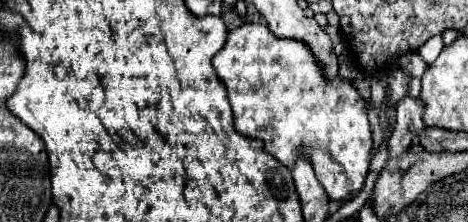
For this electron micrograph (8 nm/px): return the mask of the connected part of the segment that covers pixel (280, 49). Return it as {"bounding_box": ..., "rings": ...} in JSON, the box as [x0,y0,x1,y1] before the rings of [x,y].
{"bounding_box":[213,24,373,200],"rings":[[[243,24],[229,32],[225,46],[213,56],[213,68],[227,86],[237,130],[243,130],[243,134],[249,138],[263,140],[265,150],[287,168],[291,168],[301,156],[299,152],[303,152],[311,160],[315,176],[331,200],[345,200],[363,188],[373,150],[367,104],[349,80],[343,80],[341,76],[327,80],[323,74],[323,64],[317,62],[315,54],[305,42],[277,38],[265,24]]]}

